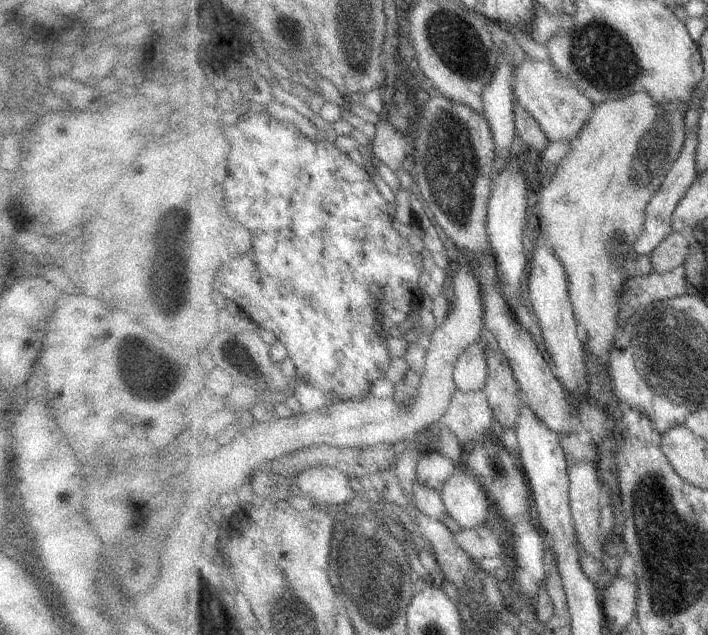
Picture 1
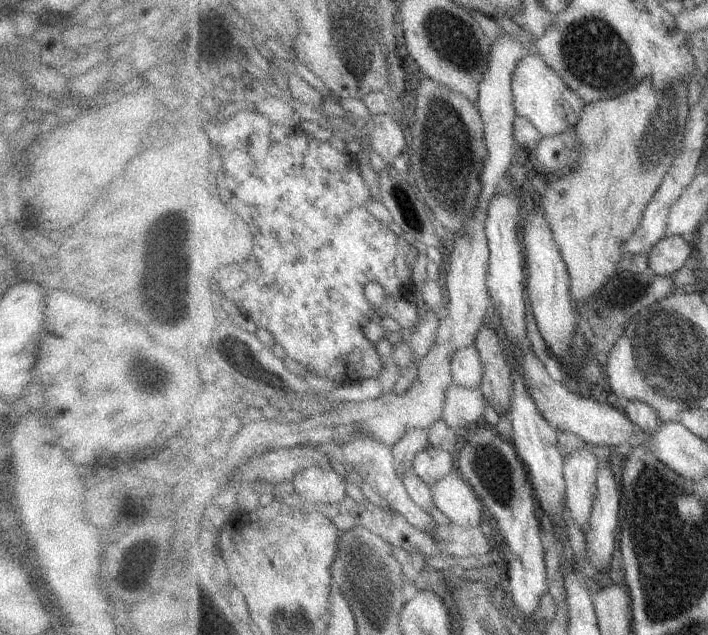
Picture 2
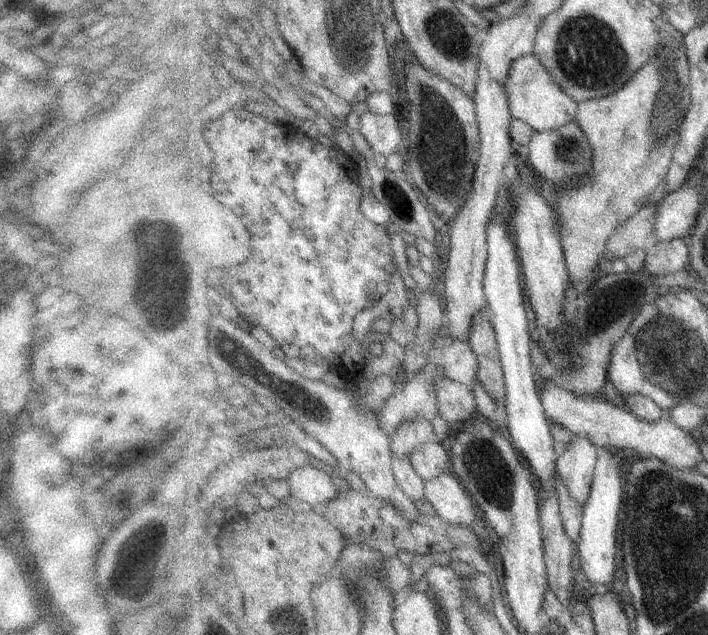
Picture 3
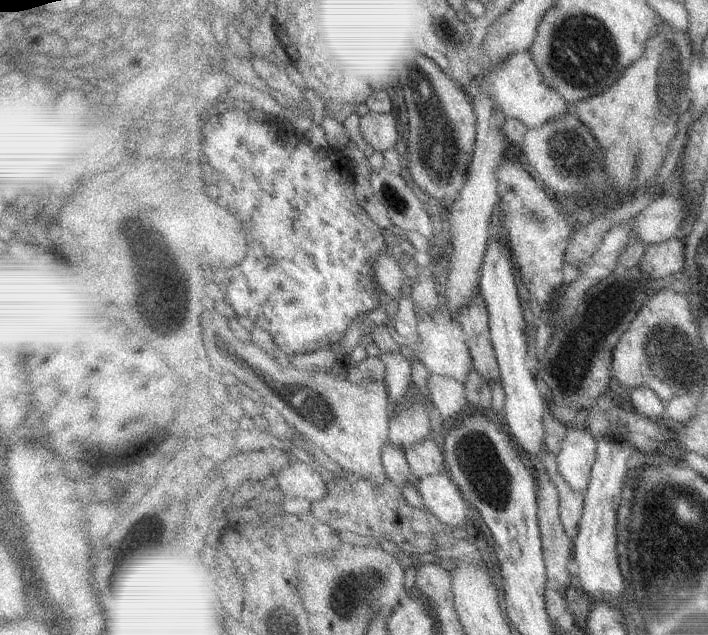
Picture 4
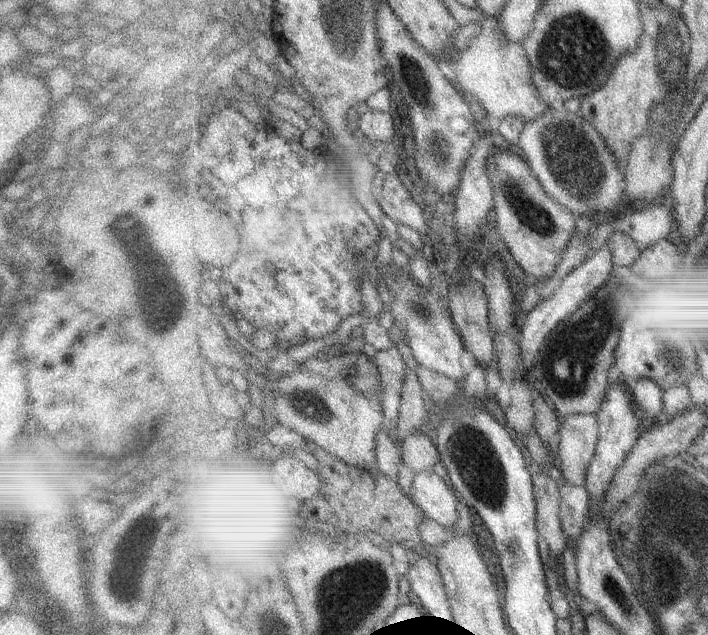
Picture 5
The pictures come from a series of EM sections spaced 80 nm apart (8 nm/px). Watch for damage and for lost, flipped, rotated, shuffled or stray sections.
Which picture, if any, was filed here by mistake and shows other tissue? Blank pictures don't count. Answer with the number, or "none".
none

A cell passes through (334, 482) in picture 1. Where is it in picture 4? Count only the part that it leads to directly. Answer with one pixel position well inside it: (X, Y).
(298, 479)

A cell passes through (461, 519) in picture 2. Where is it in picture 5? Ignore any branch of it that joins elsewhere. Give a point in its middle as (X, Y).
(436, 499)

